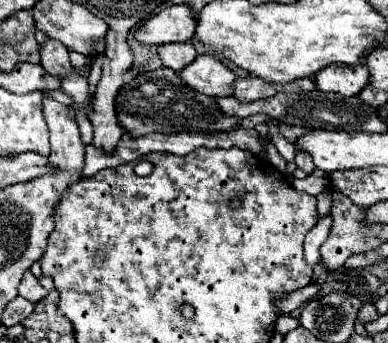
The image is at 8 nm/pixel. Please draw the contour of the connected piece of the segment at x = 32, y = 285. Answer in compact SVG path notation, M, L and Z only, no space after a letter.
M27 270L25 274L23 274L23 280L21 280L21 284L19 284L19 296L23 296L23 298L27 298L29 302L39 302L41 298L45 298L47 296L47 290L39 284L39 280Z

